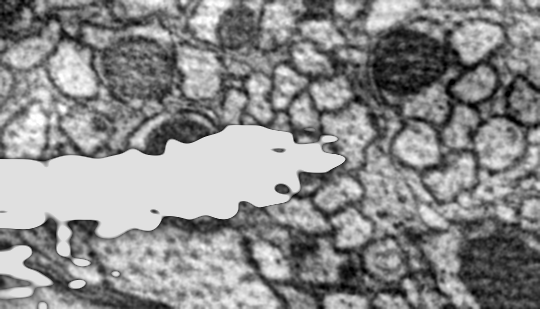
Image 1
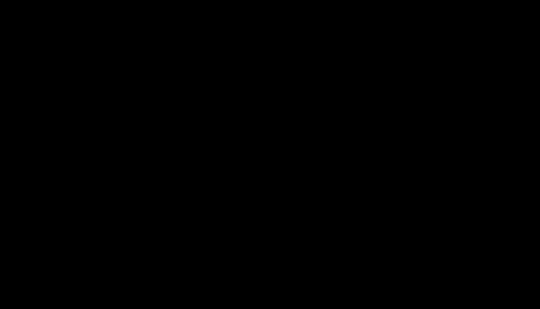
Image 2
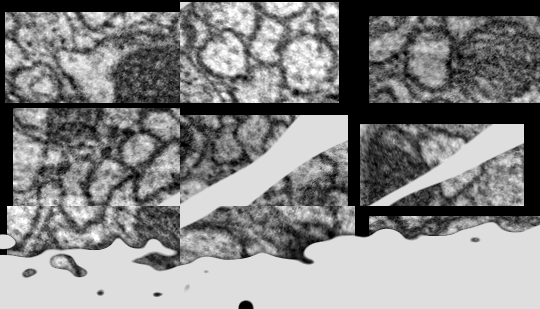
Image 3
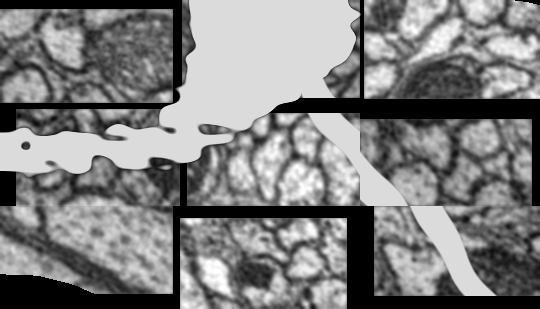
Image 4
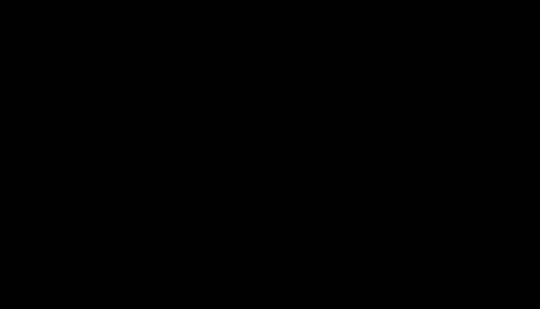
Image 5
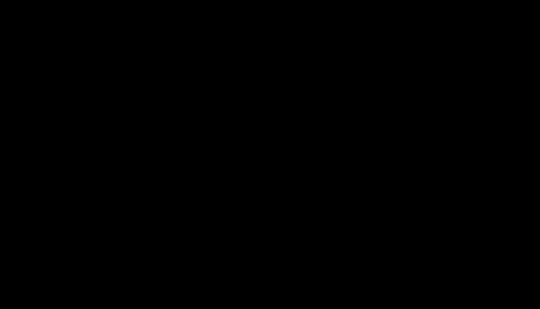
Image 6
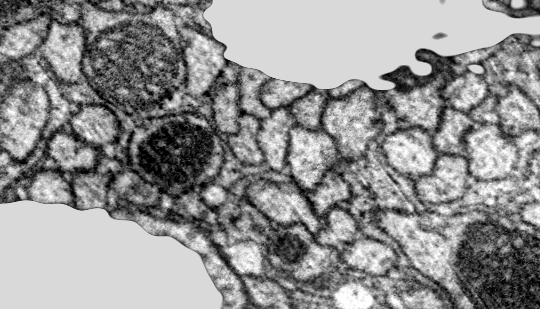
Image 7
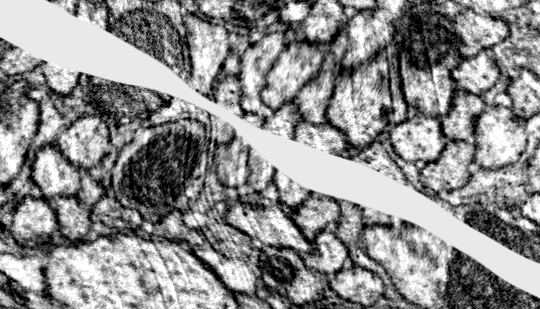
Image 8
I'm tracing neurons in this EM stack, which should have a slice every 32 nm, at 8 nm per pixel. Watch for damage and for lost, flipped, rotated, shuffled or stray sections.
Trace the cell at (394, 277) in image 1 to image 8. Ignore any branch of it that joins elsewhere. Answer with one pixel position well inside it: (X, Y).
(360, 287)

